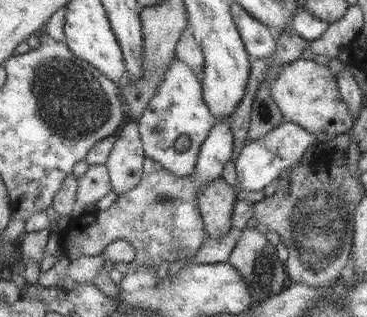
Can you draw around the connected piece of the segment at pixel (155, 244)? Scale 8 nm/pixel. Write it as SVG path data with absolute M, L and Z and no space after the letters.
M145 157L143 159L142 175L140 181L129 189L124 195L119 195L116 201L108 206L108 209L100 211L97 209L92 212L83 212L71 219L71 222L63 232L62 237L53 239L48 229L25 232L19 237L18 248L21 254L19 262L22 261L41 261L44 255L50 250L51 242L56 240L57 246L61 247L63 255L70 259L81 255L100 256L102 250L108 243L115 239L124 239L135 249L135 256L130 262L113 262L106 259L103 267L117 269L121 274L131 271L137 265L147 265L147 267L158 267L164 261L174 261L182 257L194 255L203 243L206 236L203 228L203 221L198 209L197 188L195 177L190 174L186 177L176 177L164 171L155 161Z

